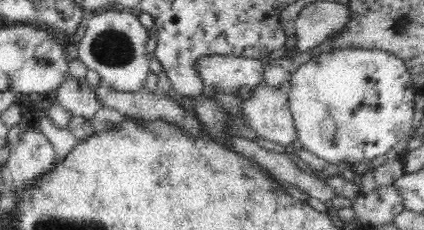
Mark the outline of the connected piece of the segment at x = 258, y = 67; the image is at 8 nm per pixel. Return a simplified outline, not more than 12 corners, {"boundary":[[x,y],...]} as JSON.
{"boundary":[[205,55],[203,87],[232,93],[263,82],[263,60]]}

